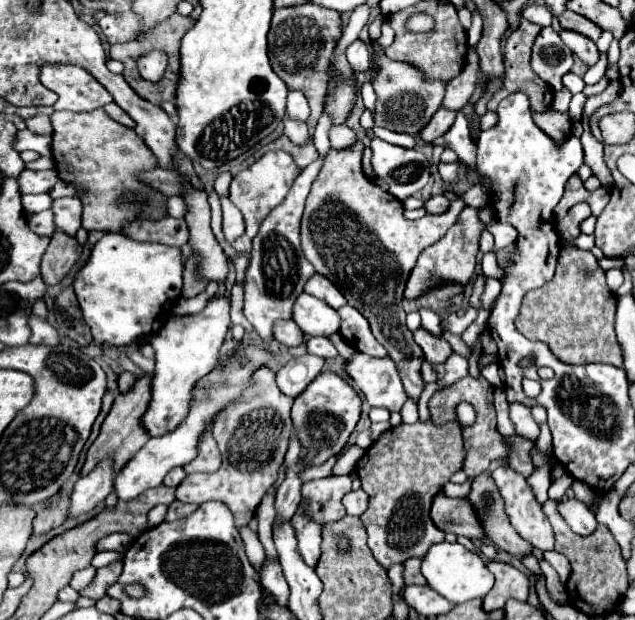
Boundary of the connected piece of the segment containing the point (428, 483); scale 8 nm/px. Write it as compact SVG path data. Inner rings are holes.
M417 421L385 431L359 459L357 475L369 495L369 507L361 521L369 535L369 547L381 565L391 567L409 557L425 557L431 545L445 541L445 533L429 517L429 507L449 477L461 469L463 453L459 425L437 427L431 421Z

